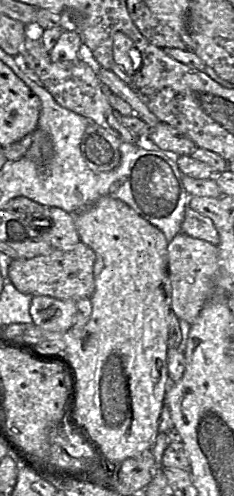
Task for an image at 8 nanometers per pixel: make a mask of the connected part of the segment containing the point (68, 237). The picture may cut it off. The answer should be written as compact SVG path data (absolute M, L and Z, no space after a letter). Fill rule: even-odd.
M50 207L49 213L51 226L46 231L40 231L40 234L53 249L69 249L81 242L75 225L76 214L70 214L58 207Z

